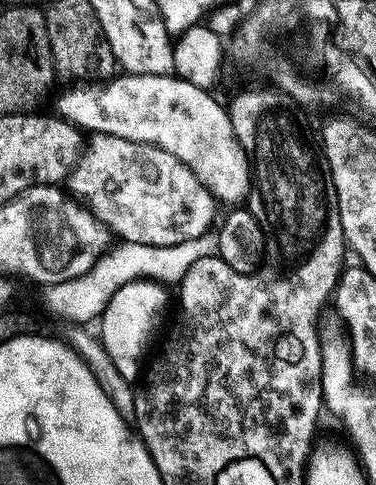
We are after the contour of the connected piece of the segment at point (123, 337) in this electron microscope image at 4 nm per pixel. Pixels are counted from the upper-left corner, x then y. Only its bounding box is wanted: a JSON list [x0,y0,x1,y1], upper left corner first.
[100,280,166,382]

